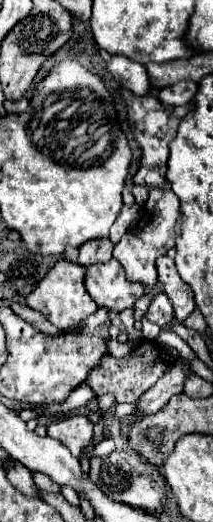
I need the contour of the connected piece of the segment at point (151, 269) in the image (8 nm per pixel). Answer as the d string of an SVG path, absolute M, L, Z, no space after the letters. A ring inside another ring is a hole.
M151 187L149 197L143 205L143 215L141 215L139 223L131 231L127 231L113 249L113 257L123 265L127 279L147 283L147 287L153 287L157 283L155 259L165 255L171 247L175 247L177 217L179 217L179 197L171 189Z

